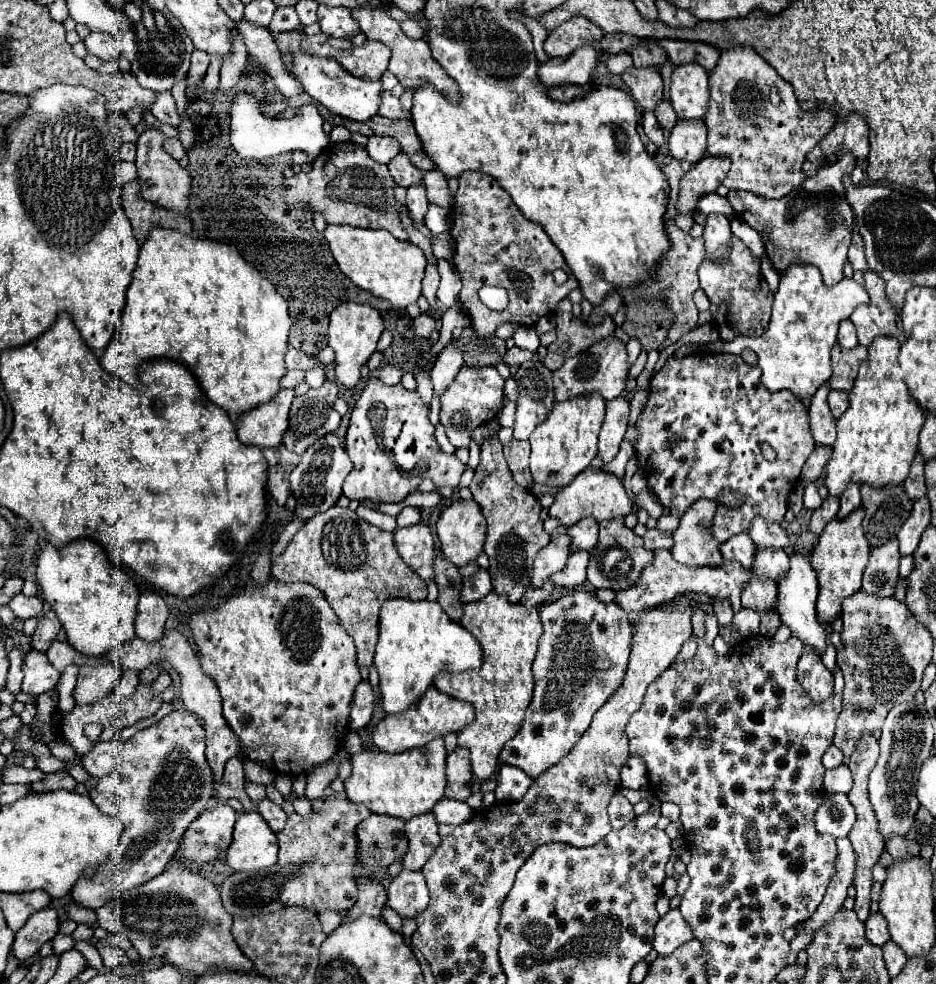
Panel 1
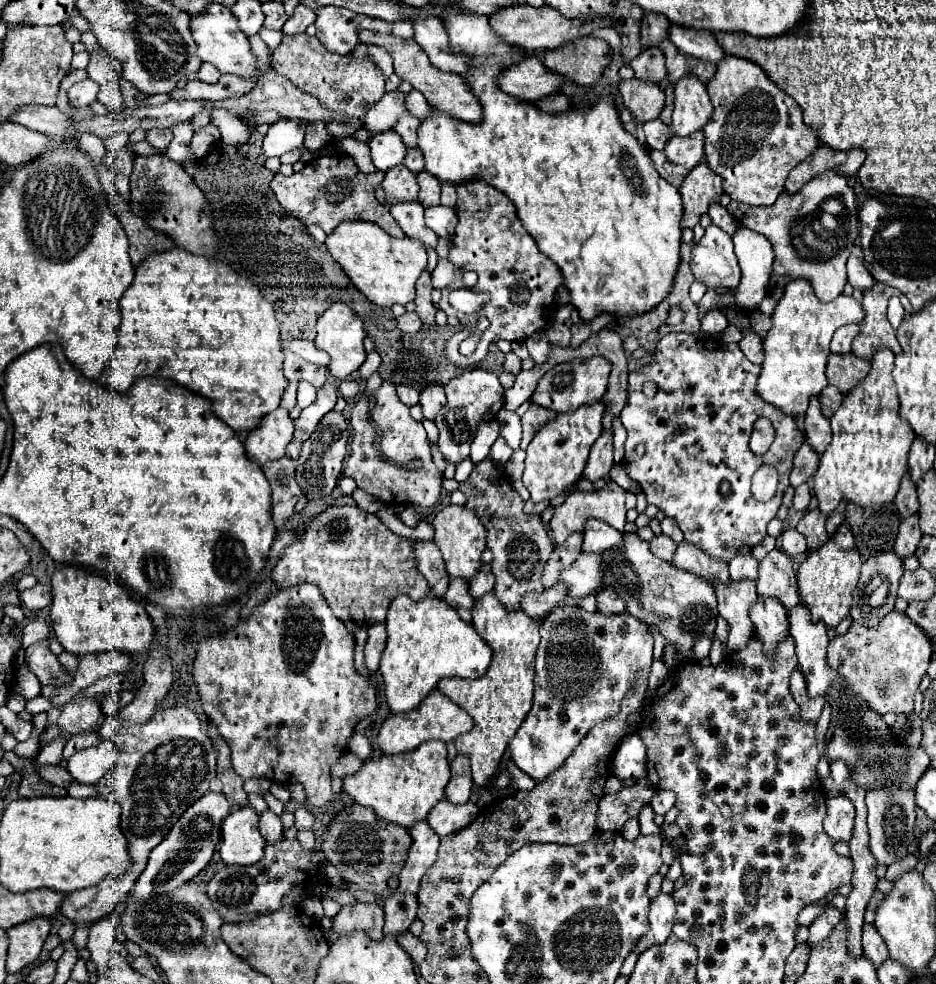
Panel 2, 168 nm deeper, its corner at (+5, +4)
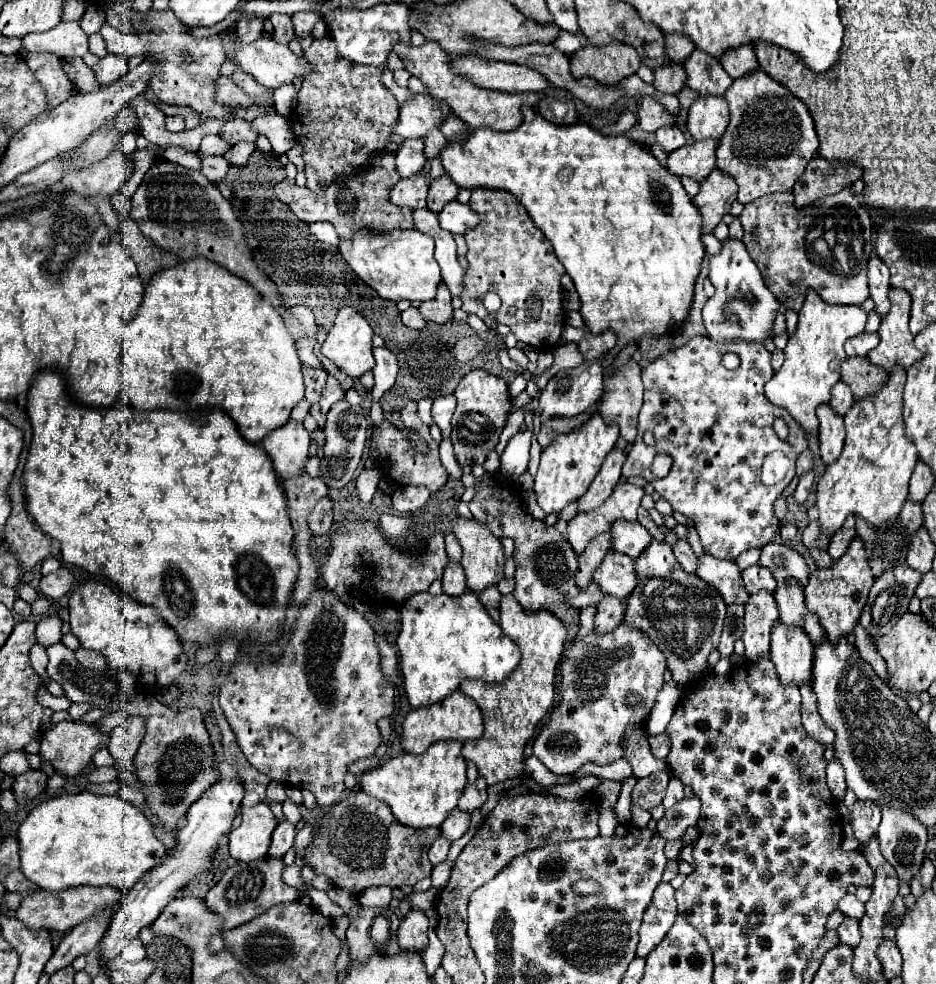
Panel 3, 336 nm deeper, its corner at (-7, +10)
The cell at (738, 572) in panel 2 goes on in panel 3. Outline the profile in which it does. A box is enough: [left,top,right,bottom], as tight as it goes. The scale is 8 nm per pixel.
[742,564,776,594]

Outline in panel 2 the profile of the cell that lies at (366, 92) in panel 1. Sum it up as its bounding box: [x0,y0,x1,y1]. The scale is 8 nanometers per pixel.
[366,92,406,134]

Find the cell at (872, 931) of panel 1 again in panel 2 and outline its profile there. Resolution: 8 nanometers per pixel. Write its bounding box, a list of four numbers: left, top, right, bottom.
[862,924,888,968]

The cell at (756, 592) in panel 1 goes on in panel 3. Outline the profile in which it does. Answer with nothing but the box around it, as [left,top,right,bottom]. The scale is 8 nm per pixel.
[770,620,812,684]

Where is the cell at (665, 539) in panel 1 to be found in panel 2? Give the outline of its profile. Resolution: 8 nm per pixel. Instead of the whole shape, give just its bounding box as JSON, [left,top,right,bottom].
[650,534,676,564]

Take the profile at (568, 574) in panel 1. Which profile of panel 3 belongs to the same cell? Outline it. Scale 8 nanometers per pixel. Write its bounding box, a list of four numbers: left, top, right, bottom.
[592,552,636,598]

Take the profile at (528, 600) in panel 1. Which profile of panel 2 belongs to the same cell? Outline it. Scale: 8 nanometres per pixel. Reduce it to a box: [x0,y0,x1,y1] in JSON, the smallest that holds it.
[522,582,568,618]

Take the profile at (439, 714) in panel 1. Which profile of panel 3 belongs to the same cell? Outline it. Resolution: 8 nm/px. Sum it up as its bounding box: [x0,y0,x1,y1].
[400,690,482,754]

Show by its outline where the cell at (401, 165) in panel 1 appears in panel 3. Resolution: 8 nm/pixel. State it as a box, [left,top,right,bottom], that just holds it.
[390,172,428,208]

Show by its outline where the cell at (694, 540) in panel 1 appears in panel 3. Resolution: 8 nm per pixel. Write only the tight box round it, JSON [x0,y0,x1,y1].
[696,554,748,604]

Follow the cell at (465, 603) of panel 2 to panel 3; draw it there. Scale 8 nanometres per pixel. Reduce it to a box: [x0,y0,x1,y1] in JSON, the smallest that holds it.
[476,586,500,622]

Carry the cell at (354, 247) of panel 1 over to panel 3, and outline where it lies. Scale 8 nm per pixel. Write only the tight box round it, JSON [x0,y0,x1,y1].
[340,230,440,302]

